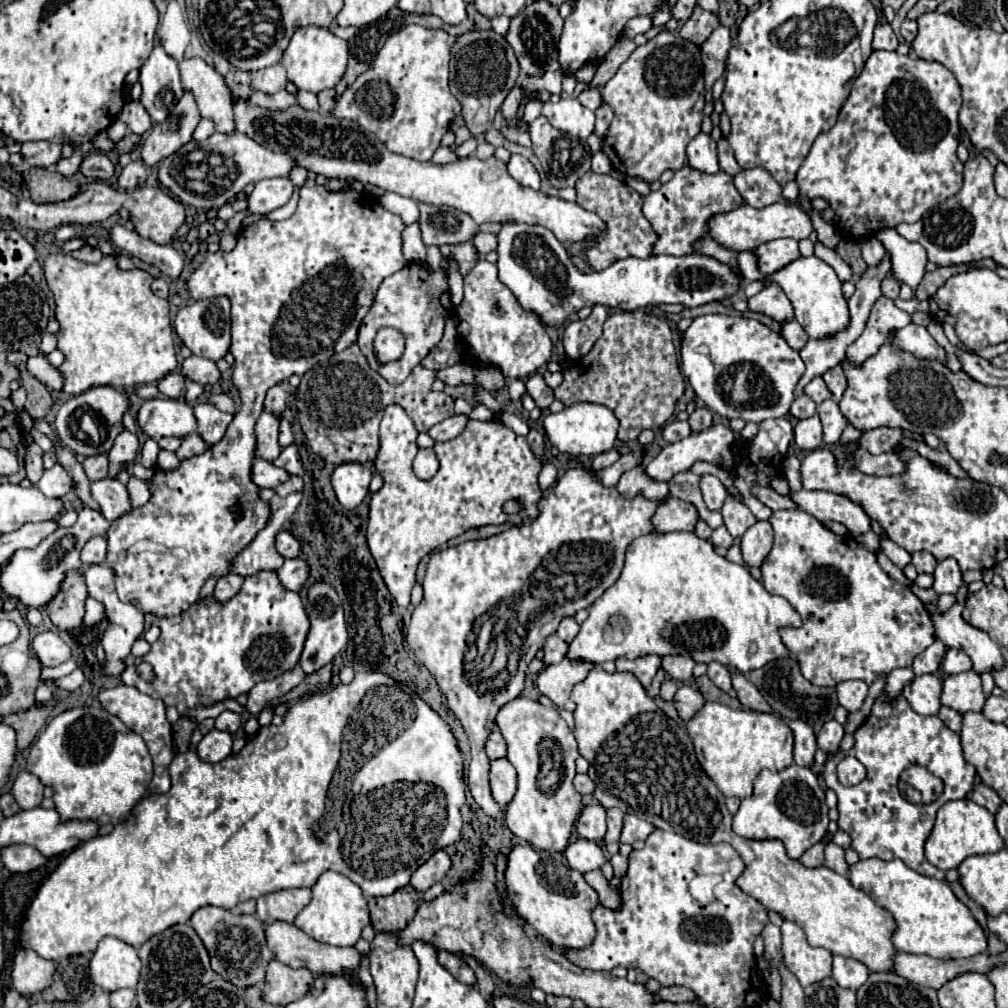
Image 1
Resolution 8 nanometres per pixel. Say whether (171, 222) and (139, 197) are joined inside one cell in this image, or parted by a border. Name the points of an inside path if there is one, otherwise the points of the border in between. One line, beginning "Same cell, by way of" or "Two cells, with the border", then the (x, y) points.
Same cell, by way of (152, 212)

